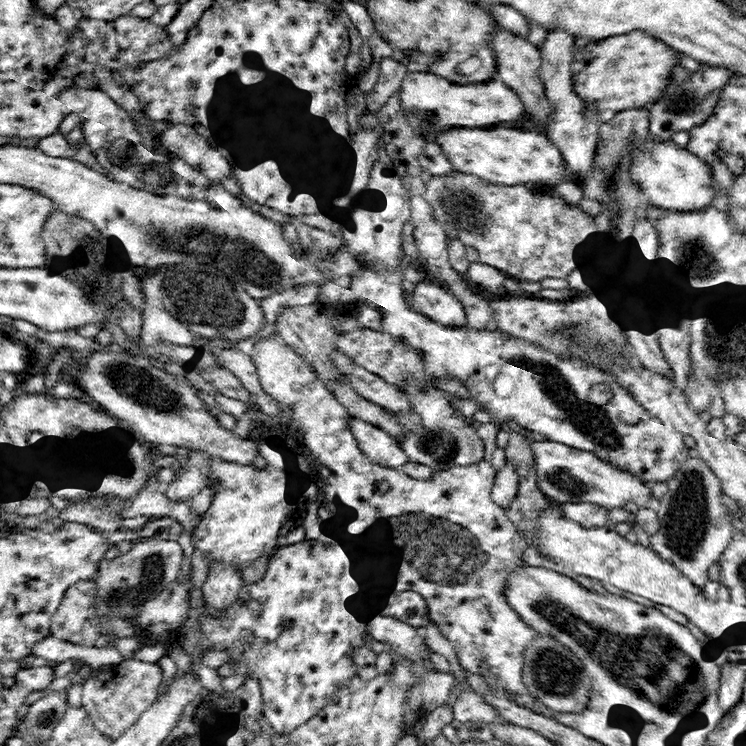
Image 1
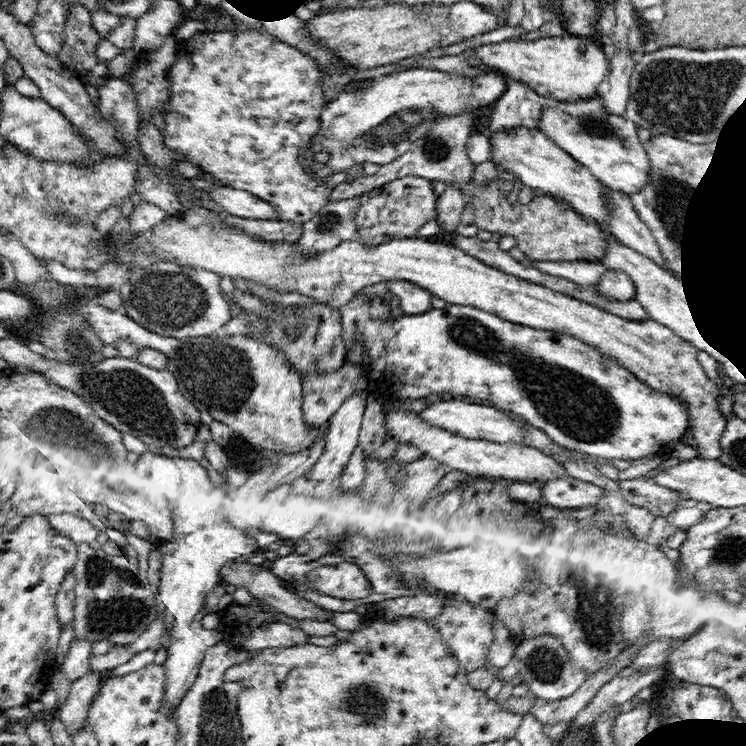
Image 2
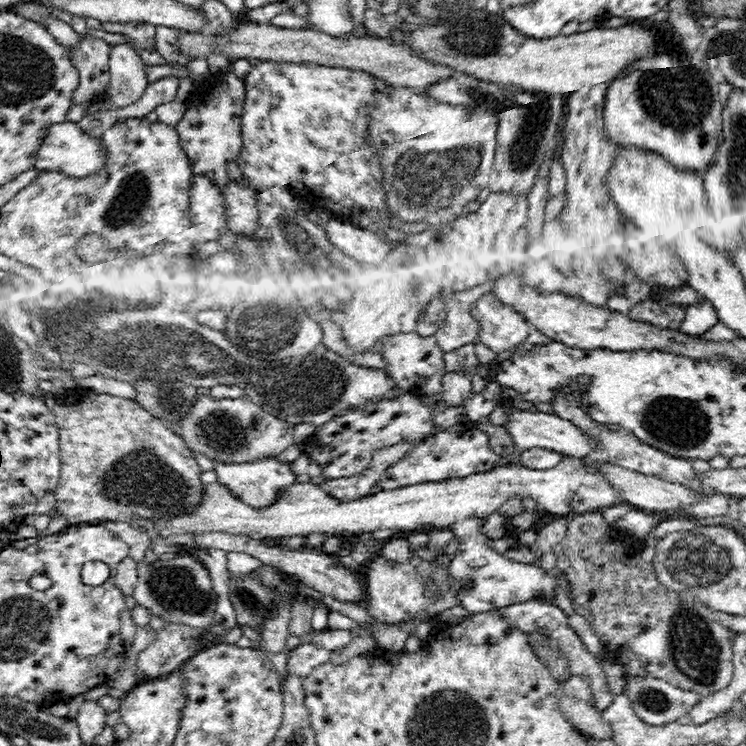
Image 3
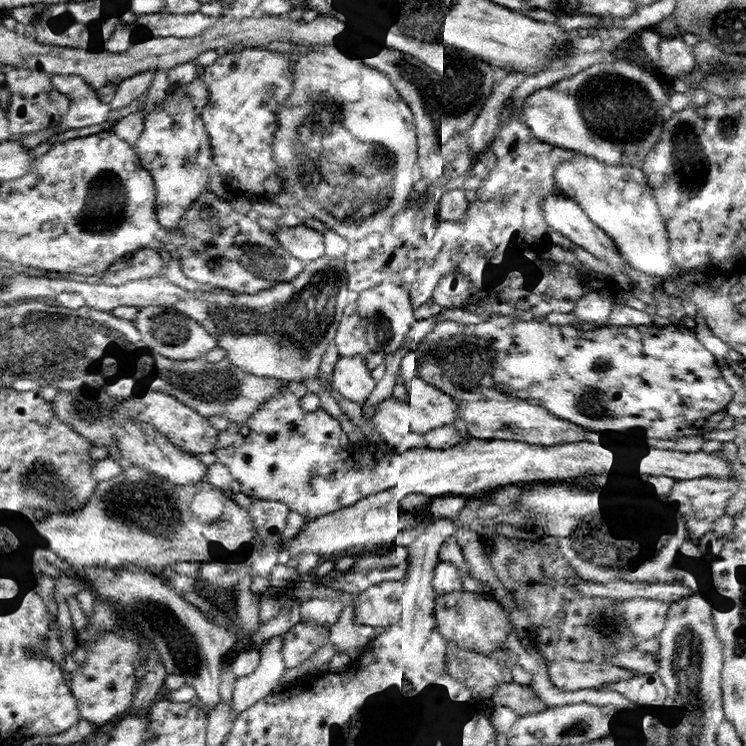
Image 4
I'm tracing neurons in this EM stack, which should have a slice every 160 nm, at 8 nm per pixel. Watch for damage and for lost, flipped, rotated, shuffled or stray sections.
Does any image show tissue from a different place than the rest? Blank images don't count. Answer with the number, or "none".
none

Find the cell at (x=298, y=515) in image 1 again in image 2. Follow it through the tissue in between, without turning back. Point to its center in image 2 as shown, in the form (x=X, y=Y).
(x=205, y=541)

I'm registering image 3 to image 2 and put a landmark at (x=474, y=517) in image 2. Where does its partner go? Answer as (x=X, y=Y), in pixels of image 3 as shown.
(x=591, y=534)

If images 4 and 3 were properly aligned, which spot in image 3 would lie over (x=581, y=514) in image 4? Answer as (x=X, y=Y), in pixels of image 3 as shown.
(x=661, y=536)

